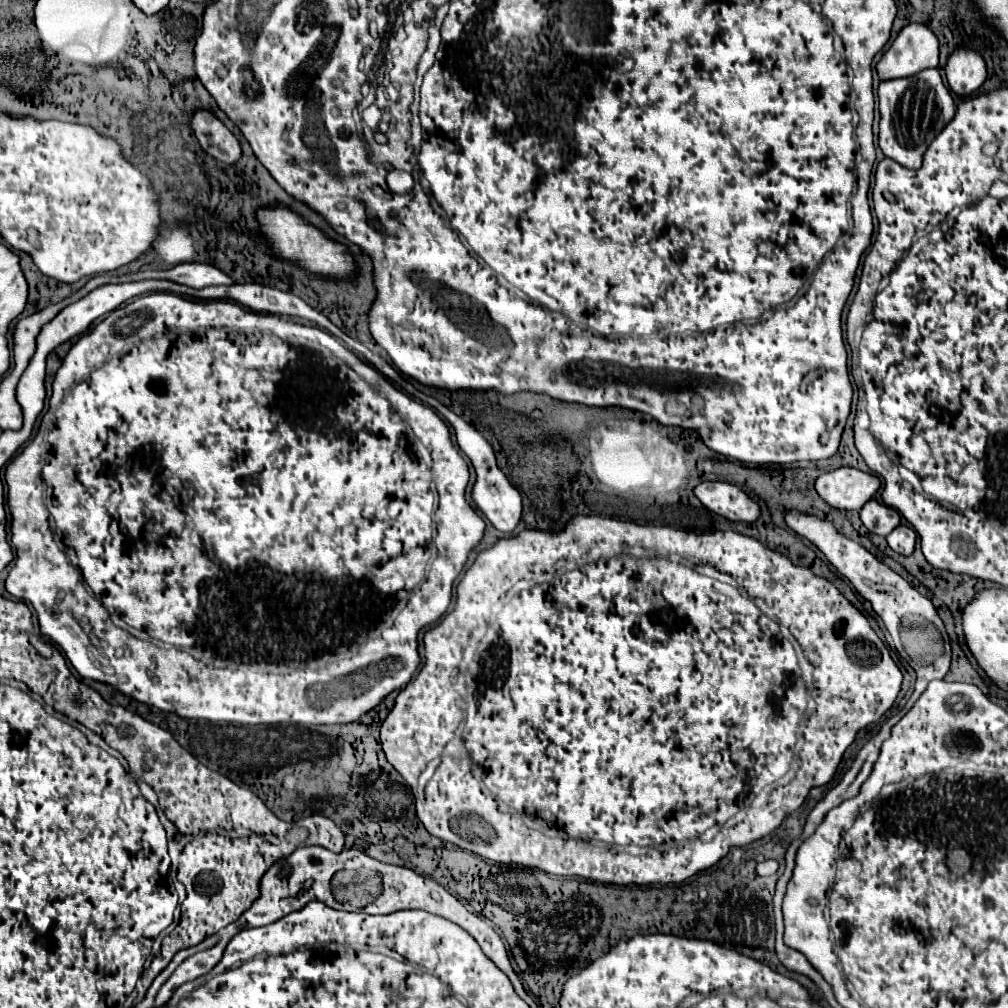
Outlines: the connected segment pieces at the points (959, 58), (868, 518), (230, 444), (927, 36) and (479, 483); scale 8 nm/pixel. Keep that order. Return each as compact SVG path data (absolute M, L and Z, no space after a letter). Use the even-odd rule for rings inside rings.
M958 47L950 53L944 71L946 71L946 79L948 79L950 89L956 95L966 97L966 95L974 93L984 83L986 61L978 51Z
M870 499L860 509L860 519L868 531L882 535L882 537L886 537L892 529L896 529L900 525L898 511L894 511L892 507L884 505L884 503L878 503L874 499Z
M152 293L152 295L138 297L136 301L130 301L130 303L114 309L102 323L98 323L90 333L82 335L72 345L72 349L68 351L68 355L62 361L62 367L58 369L58 373L54 377L54 383L52 383L54 395L50 399L50 409L42 419L40 433L22 449L22 453L6 467L6 473L4 473L6 483L8 483L7 504L12 517L10 543L12 548L16 549L16 563L14 563L14 567L6 579L6 591L10 591L10 595L14 595L20 601L32 603L32 607L38 613L40 633L50 637L66 653L68 661L72 663L72 667L78 671L80 677L108 683L108 685L116 687L118 691L122 691L124 695L134 697L140 703L158 707L162 711L178 713L180 717L186 717L186 719L208 719L208 721L226 721L226 723L242 723L242 725L294 724L303 727L322 725L322 723L324 725L352 723L352 721L360 719L364 713L368 713L370 709L374 709L386 695L390 695L396 689L402 689L412 679L414 671L420 665L418 633L422 627L438 621L444 615L444 611L448 609L452 585L454 585L456 577L460 575L460 571L464 569L470 551L480 543L480 539L484 535L484 521L476 515L476 511L464 499L466 485L468 485L468 465L462 459L462 455L458 453L458 449L452 445L450 431L448 431L446 423L430 407L414 401L411 396L402 393L396 387L392 387L392 383L386 377L376 373L372 377L372 381L366 381L354 369L352 363L360 363L360 359L354 357L352 353L344 353L344 347L336 341L336 337L332 337L330 333L326 333L325 330L315 325L298 323L285 315L250 311L248 307L244 307L240 303L194 301L194 299L186 299L182 295L174 295L174 293ZM42 469L44 469L44 481L40 477ZM94 599L99 602L98 606L100 604L101 609L106 607L105 609L109 613L108 621L104 615L98 615L100 611L96 611ZM400 613L402 613L402 621L396 621L396 617ZM114 624L129 632L126 633L126 637L122 637L120 629L112 629Z
M910 23L882 55L876 71L880 79L898 79L916 75L928 67L938 67L936 35L922 23Z
M438 403L438 413L454 427L456 435L458 435L458 447L462 449L462 453L472 461L474 469L476 469L476 485L472 489L472 497L478 505L478 509L486 515L486 519L502 533L512 533L516 529L516 525L520 523L520 515L522 515L522 497L520 493L510 485L510 481L506 479L506 475L498 469L496 465L496 457L492 447L488 445L488 441L476 431L472 429L464 419L460 419L458 415L454 415L450 409L446 409L444 405Z

